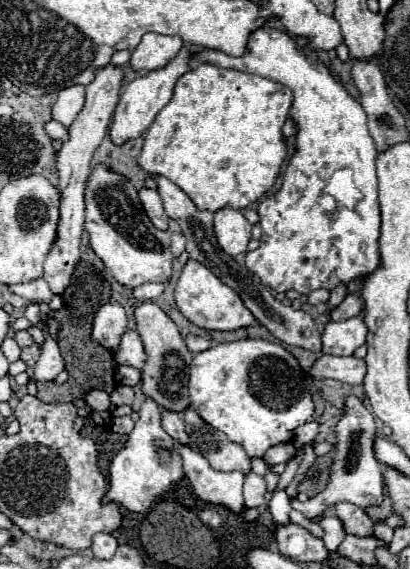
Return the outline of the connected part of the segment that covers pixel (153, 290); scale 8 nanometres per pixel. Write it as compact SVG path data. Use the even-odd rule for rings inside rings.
M146 282L146 284L138 286L138 288L134 288L134 296L138 300L156 300L164 292L164 288L166 286L162 282Z

